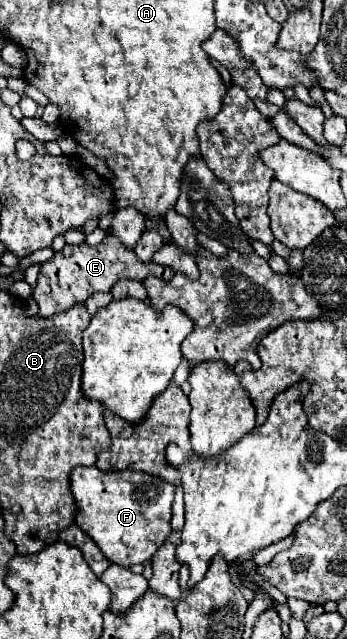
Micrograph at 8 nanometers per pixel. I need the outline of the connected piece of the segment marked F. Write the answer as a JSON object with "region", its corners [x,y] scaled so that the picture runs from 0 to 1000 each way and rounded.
{"region":[[[216,731],[205,768],[228,793],[216,818],[280,850],[297,869],[349,887],[418,881],[493,834],[499,759],[401,737],[297,740],[280,731]]]}

